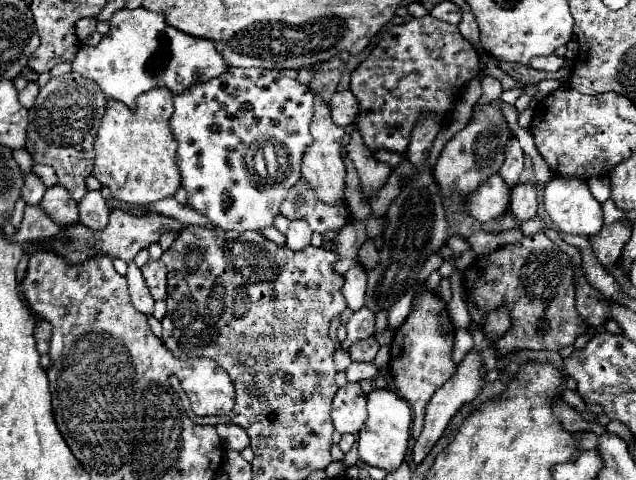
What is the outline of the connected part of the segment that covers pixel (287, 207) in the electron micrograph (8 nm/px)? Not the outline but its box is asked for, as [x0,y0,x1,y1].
[280,179,348,233]

